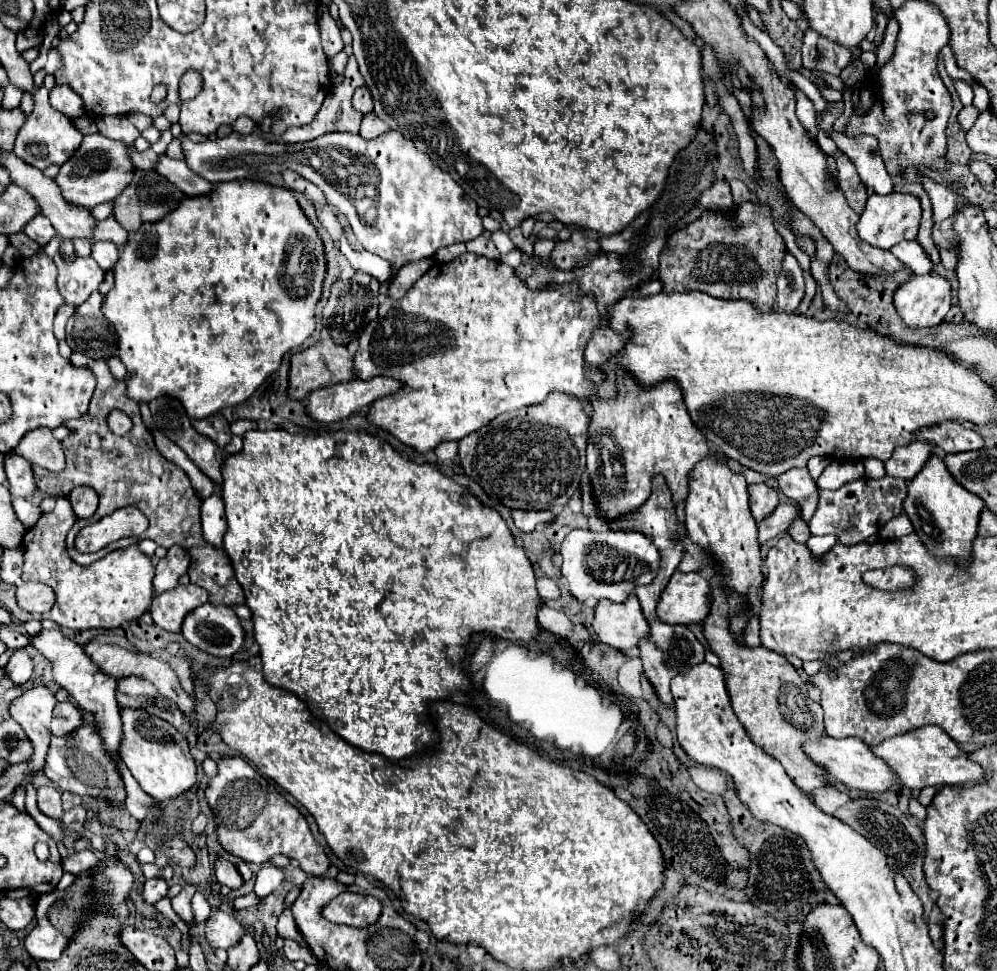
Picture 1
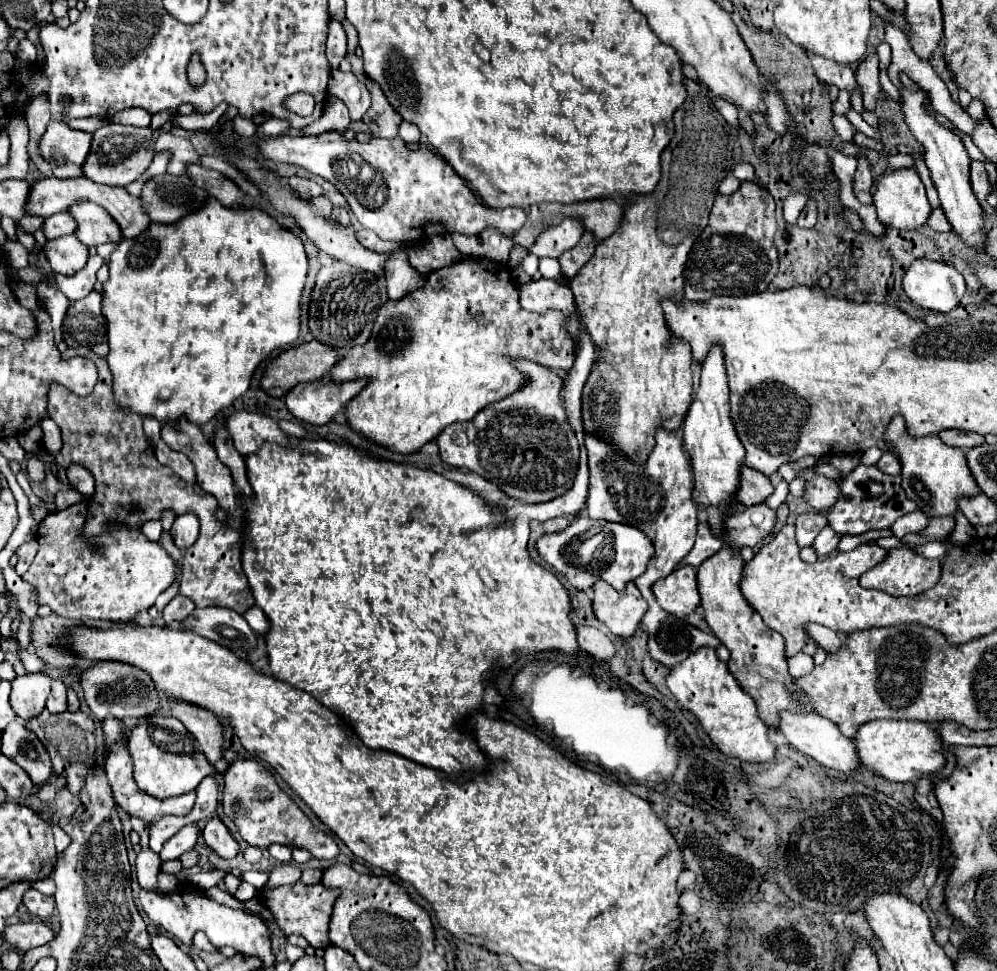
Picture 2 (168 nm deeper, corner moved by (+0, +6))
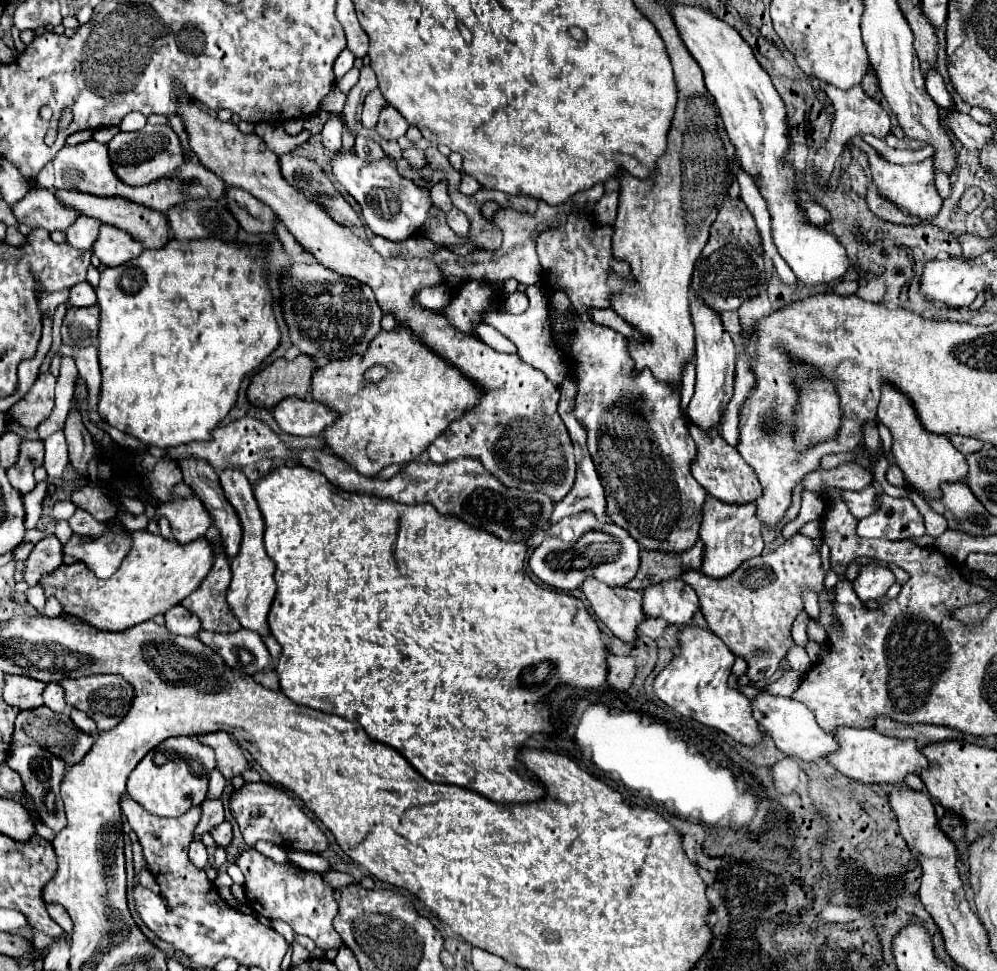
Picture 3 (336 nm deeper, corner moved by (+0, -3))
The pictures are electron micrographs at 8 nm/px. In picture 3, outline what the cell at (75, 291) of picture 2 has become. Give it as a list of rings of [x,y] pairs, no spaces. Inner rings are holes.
[[[81,281],[81,283],[73,285],[73,289],[69,289],[69,305],[73,305],[73,307],[97,305],[97,295],[89,281]]]

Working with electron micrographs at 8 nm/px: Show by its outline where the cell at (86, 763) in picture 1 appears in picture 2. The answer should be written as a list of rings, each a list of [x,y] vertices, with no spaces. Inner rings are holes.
[[[47,708],[43,710],[41,716],[35,716],[33,720],[25,722],[27,728],[31,728],[37,738],[43,742],[43,746],[47,748],[55,774],[63,774],[67,778],[67,788],[77,794],[81,790],[81,786],[85,784],[85,776],[87,770],[95,764],[95,756],[97,756],[97,742],[95,742],[95,722],[89,714],[85,712],[63,712],[53,716]]]

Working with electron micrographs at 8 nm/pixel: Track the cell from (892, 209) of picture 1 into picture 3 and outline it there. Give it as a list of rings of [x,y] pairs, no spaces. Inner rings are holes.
[[[851,137],[850,143],[867,153],[871,179],[877,185],[877,191],[881,197],[885,197],[887,201],[891,201],[893,205],[903,209],[907,215],[917,217],[921,223],[933,221],[933,217],[941,211],[941,205],[943,205],[943,199],[939,197],[939,193],[935,189],[935,181],[933,181],[933,177],[935,177],[933,159],[925,159],[925,161],[913,163],[913,165],[895,165],[895,163],[889,163],[883,157],[879,157],[871,145],[861,141],[861,137]]]

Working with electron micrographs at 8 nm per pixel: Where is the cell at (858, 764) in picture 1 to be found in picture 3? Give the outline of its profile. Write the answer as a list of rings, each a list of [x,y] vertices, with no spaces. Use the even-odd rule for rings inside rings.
[[[761,695],[761,697],[753,699],[753,717],[757,719],[759,725],[763,725],[769,731],[777,749],[783,751],[787,757],[797,757],[805,763],[817,763],[817,761],[825,761],[825,757],[829,753],[837,751],[835,737],[823,733],[823,729],[815,721],[813,713],[791,697]]]

